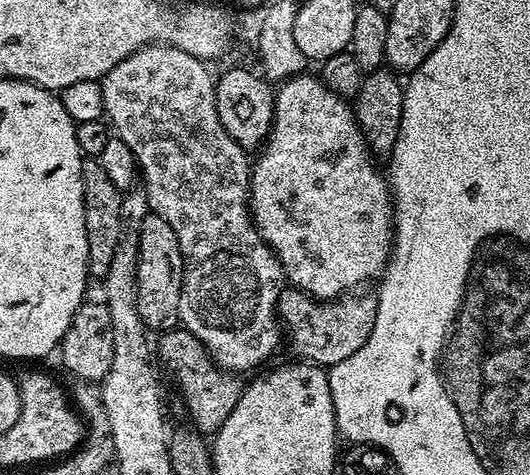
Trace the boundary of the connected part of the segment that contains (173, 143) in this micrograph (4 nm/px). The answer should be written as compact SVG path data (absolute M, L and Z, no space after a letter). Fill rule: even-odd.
M154 45L139 49L135 53L131 53L131 57L119 61L119 65L115 65L115 69L108 71L99 82L103 89L103 105L108 122L115 132L116 138L125 142L131 149L131 153L137 158L139 175L143 183L145 179L143 190L149 202L150 212L163 217L163 221L167 221L167 225L171 225L171 229L175 229L175 237L179 237L179 249L183 253L183 285L179 297L180 326L184 330L190 331L195 337L199 337L199 341L207 349L207 353L218 367L234 373L242 373L241 371L249 371L252 367L259 366L264 359L271 358L276 353L281 339L283 343L283 324L277 314L277 302L283 290L283 276L277 255L261 239L261 234L253 224L253 216L249 213L250 156L244 147L240 147L229 136L227 129L223 129L223 121L219 121L217 102L215 101L215 75L205 67L208 66L202 60L191 57L191 53L187 53L183 49Z

